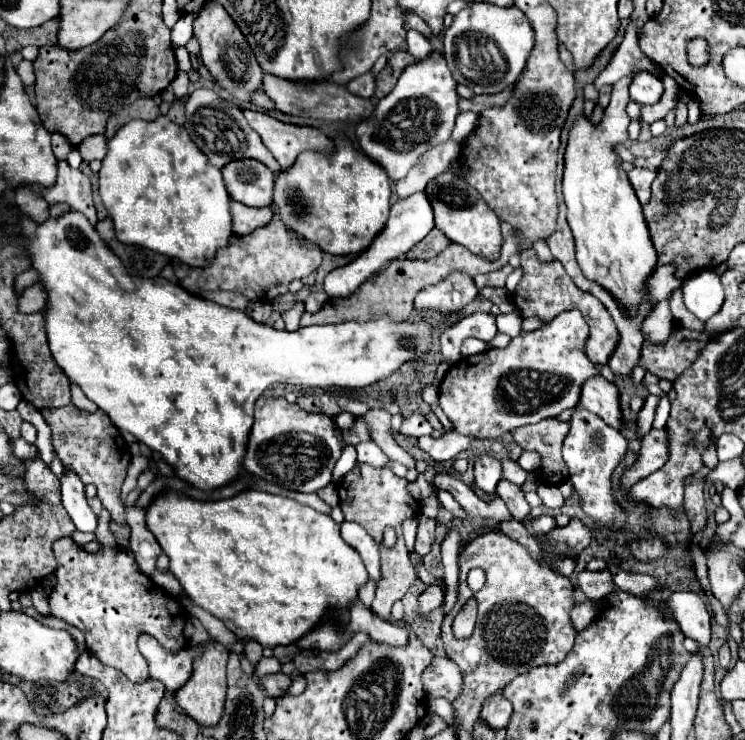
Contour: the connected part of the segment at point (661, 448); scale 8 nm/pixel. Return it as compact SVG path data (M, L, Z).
M652 428L642 440L638 462L630 470L626 470L626 474L622 476L622 484L626 488L630 488L634 482L650 476L652 472L656 472L658 468L662 468L666 464L666 456L668 456L666 428L662 428L662 430Z

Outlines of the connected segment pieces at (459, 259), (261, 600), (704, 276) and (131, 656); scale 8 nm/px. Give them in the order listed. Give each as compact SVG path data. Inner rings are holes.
M514 232L514 238L504 240L502 256L496 262L488 262L488 260L484 260L480 256L474 256L474 254L470 254L466 248L462 248L458 244L450 244L444 252L440 252L432 260L408 260L408 258L406 260L392 260L388 264L388 268L382 268L374 278L366 280L352 296L348 296L348 298L330 298L318 312L314 312L314 314L304 312L302 318L300 318L300 326L336 324L336 322L346 322L346 320L366 322L366 320L372 320L372 318L380 318L382 314L390 314L392 320L396 320L396 322L408 320L412 310L414 310L414 298L424 286L440 282L444 276L448 276L454 270L466 272L470 276L494 272L494 270L498 270L498 268L508 264L510 254L520 252L520 248L518 248L520 240L522 240L522 236L518 232Z
M244 490L234 498L198 502L180 494L158 496L146 512L150 532L170 558L170 572L182 584L186 596L220 618L238 640L254 640L264 648L290 646L320 622L334 620L340 628L348 624L348 608L358 598L368 572L360 554L340 536L340 526L328 516L296 500Z
M700 270L686 276L682 296L686 308L702 322L710 320L724 304L724 290L714 270Z
M58 538L54 542L54 554L58 562L54 572L58 586L50 592L52 616L82 630L88 652L102 664L118 668L130 682L140 684L150 678L146 658L138 652L140 634L154 636L168 652L180 652L188 646L184 638L188 612L176 598L138 570L130 550L100 546L98 552L86 552L80 550L72 538Z

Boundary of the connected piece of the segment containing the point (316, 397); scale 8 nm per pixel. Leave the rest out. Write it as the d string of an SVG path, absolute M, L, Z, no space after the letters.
M312 394L312 396L302 396L298 398L300 406L304 410L310 410L310 412L322 412L322 414L328 414L330 418L334 418L340 408L342 410L348 410L350 414L354 416L364 416L364 412L370 410L368 404L364 402L358 402L354 398L348 398L348 396L332 396L332 394Z

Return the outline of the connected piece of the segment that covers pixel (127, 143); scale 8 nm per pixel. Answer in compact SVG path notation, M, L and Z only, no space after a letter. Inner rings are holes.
M160 116L154 122L130 120L122 126L112 140L108 140L108 154L102 160L98 192L104 208L108 210L116 238L122 244L142 246L152 252L180 260L182 264L202 268L210 266L216 250L230 242L232 216L230 216L230 196L226 192L222 172L214 168L202 150L190 140L188 132L170 122L168 116Z

